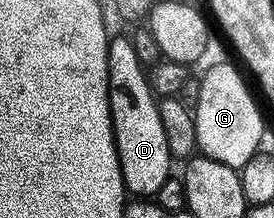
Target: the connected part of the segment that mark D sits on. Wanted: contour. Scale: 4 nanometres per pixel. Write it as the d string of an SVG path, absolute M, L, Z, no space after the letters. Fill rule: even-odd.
M111 39L108 54L108 74L110 75L110 113L114 123L114 141L118 147L118 157L122 167L122 177L126 183L126 191L134 198L154 198L157 192L166 188L170 180L170 136L166 133L166 120L158 109L159 97L155 95L150 84L147 69L133 39Z

